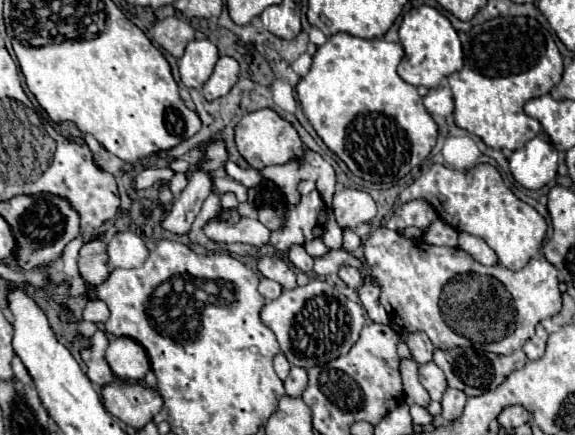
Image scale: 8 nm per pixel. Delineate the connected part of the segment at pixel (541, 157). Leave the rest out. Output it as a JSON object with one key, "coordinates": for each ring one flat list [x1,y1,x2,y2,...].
{"coordinates":[[539,132,523,148,513,152,509,168,521,186,539,190,557,176,557,150,549,142,549,136]]}

